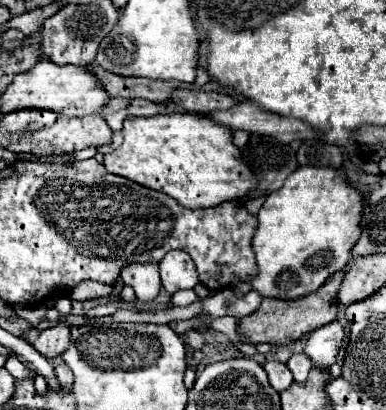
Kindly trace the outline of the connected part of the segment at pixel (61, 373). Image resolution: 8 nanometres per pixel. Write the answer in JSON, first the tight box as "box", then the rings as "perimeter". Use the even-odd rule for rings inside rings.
{"box":[55,363,73,391],"perimeter":[[[65,363],[55,367],[55,377],[57,377],[59,385],[61,385],[65,391],[69,391],[69,389],[73,387],[73,371],[71,371]]]}

